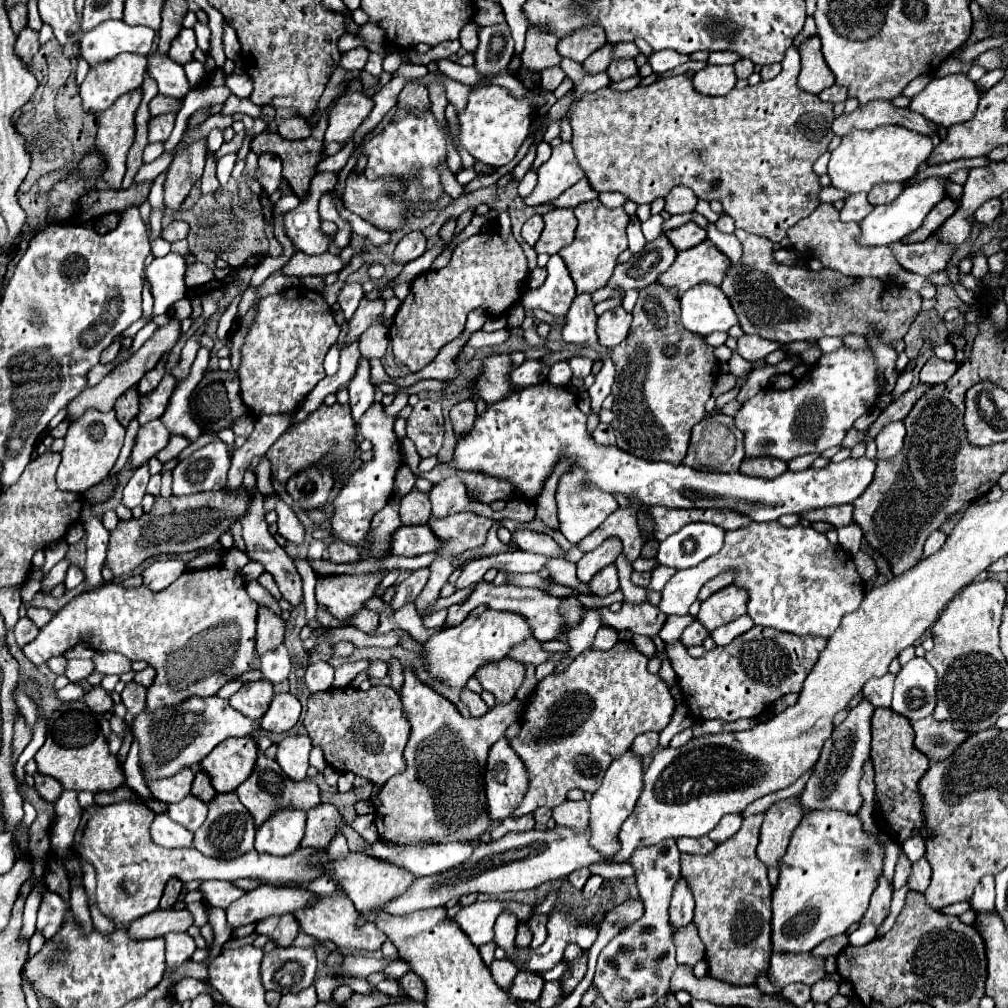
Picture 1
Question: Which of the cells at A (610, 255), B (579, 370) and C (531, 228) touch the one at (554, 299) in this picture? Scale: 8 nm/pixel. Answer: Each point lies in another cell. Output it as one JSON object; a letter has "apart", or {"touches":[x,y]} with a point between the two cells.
{"A":{"touches":[568,272]},"B":"apart","C":"apart"}

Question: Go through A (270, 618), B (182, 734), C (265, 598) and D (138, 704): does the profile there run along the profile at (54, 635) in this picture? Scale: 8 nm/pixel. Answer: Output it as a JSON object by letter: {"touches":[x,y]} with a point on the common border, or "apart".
{"A":{"touches":[255,632]},"B":{"touches":[180,703]},"C":{"touches":[250,596]},"D":{"touches":[145,698]}}

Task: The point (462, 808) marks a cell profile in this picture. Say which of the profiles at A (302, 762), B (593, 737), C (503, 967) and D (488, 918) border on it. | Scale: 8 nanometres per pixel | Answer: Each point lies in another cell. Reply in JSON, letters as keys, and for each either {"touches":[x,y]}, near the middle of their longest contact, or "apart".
{"A":"apart","B":{"touches":[524,711]},"C":"apart","D":"apart"}

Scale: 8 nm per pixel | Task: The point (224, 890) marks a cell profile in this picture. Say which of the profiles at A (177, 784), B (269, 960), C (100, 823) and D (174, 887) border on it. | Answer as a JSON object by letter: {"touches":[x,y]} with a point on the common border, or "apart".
{"A":"apart","B":"apart","C":{"touches":[217,879]},"D":"apart"}

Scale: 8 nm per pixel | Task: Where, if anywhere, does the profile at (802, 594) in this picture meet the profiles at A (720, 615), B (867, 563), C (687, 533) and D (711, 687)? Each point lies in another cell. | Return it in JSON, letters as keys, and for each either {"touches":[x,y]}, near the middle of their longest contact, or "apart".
{"A":{"touches":[747,595]},"B":{"touches":[857,570]},"C":{"touches":[708,557]},"D":{"touches":[790,632]}}

